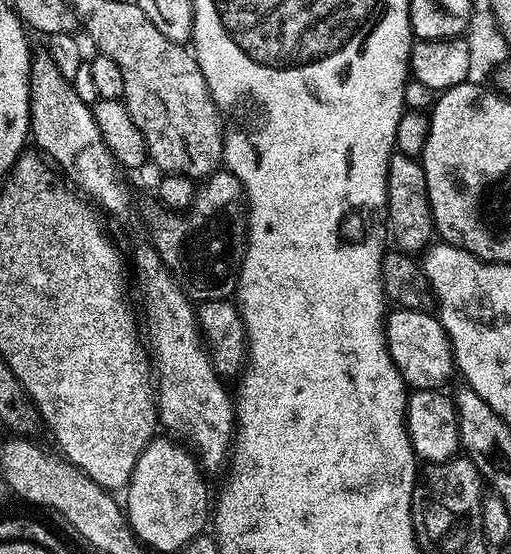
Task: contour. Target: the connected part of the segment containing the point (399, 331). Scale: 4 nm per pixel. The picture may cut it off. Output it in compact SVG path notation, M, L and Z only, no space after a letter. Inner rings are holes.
M406 308L390 311L385 322L385 343L389 345L393 365L397 367L410 389L441 390L446 387L444 384L455 376L453 348L436 315Z

